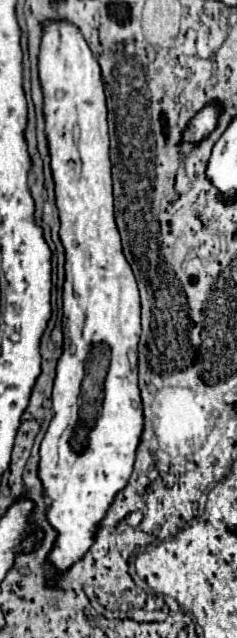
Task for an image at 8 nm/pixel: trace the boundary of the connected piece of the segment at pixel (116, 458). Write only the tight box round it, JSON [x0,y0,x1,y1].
[38,22,144,574]

